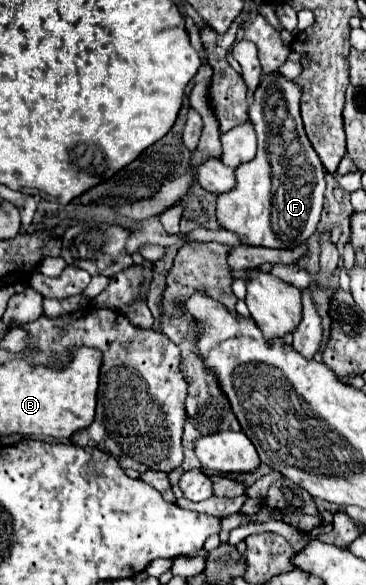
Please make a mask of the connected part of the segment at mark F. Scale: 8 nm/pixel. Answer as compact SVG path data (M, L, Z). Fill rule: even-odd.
M272 72L262 78L262 84L254 92L254 102L250 106L250 120L258 134L258 154L252 162L236 168L236 188L218 196L216 218L220 228L238 234L242 244L264 246L264 248L296 248L304 244L318 228L322 200L324 200L324 166L314 152L310 140L306 138L304 124L300 118L300 88L286 80L284 76Z

